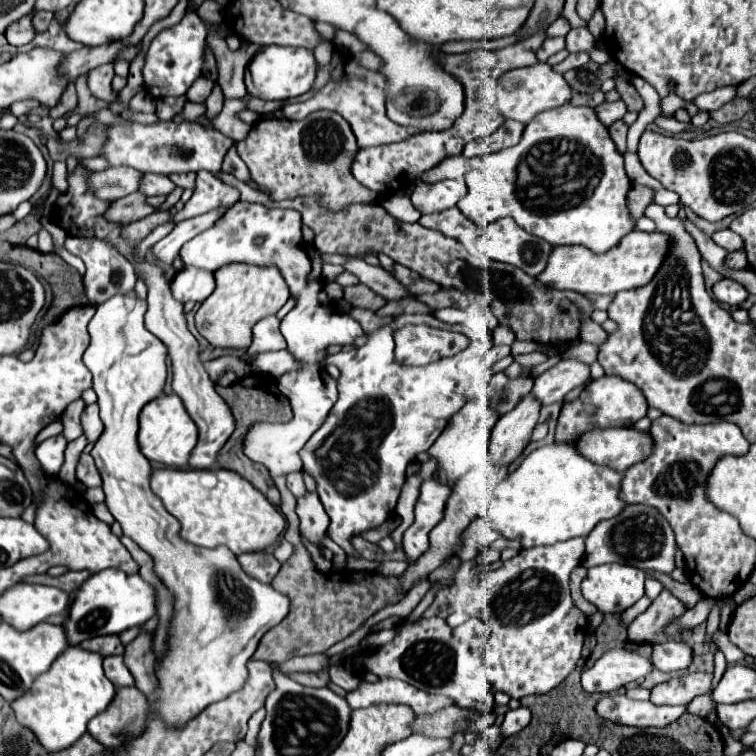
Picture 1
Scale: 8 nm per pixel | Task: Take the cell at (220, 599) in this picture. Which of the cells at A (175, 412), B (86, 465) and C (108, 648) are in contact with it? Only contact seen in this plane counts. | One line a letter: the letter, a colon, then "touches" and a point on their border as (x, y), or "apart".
A: touches (138, 428)
B: touches (97, 468)
C: apart

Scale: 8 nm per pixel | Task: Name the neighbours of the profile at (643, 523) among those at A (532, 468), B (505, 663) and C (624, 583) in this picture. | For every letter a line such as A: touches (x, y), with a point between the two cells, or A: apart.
A: touches (606, 519)
B: touches (584, 550)
C: touches (617, 562)

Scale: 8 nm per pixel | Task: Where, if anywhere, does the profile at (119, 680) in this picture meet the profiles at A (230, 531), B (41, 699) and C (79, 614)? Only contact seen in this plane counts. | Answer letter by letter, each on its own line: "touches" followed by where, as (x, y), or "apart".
A: apart
B: touches (107, 676)
C: apart

